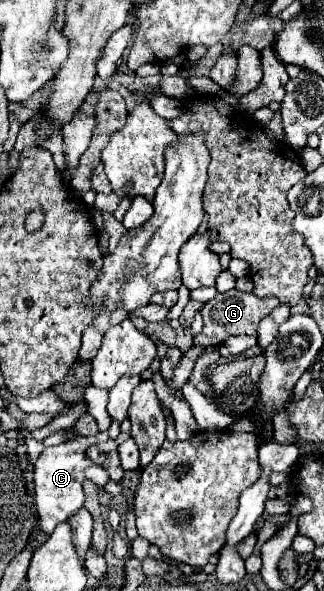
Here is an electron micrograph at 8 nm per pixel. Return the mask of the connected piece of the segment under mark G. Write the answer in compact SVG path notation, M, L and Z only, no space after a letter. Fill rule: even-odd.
M229 290L223 294L217 294L213 300L209 300L203 310L203 330L195 336L195 346L205 346L205 348L217 348L219 344L223 344L229 336L239 336L239 334L247 334L247 336L257 336L257 324L263 316L267 316L275 306L279 304L279 300L275 300L275 296L265 296L259 298L255 294L245 294L239 290Z

